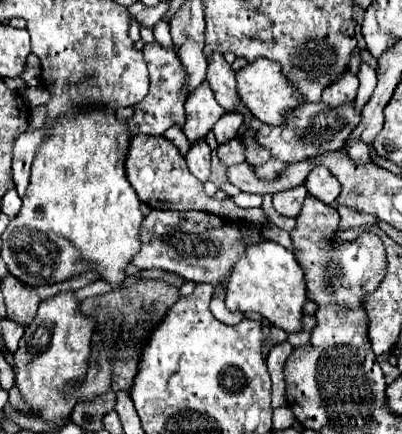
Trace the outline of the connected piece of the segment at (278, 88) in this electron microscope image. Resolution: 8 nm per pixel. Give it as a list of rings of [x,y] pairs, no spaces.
[[[256,59],[236,71],[236,89],[242,99],[242,103],[250,109],[254,117],[258,117],[262,123],[268,125],[282,125],[284,123],[284,111],[290,111],[298,105],[302,105],[298,93],[288,85],[286,77],[280,71],[280,65],[270,59]]]

